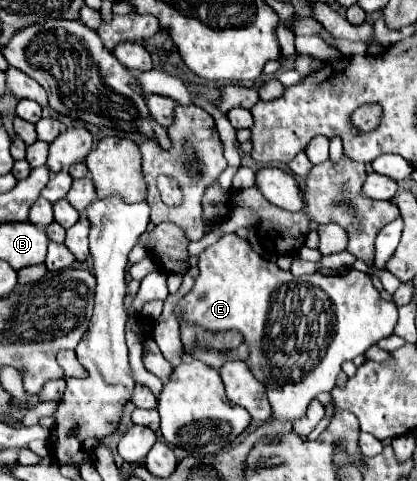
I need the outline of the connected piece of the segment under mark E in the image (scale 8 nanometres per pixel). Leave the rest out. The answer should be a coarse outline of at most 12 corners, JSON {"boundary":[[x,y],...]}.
{"boundary":[[223,233],[177,321],[239,331],[297,421],[399,307],[355,269],[295,277]]}

